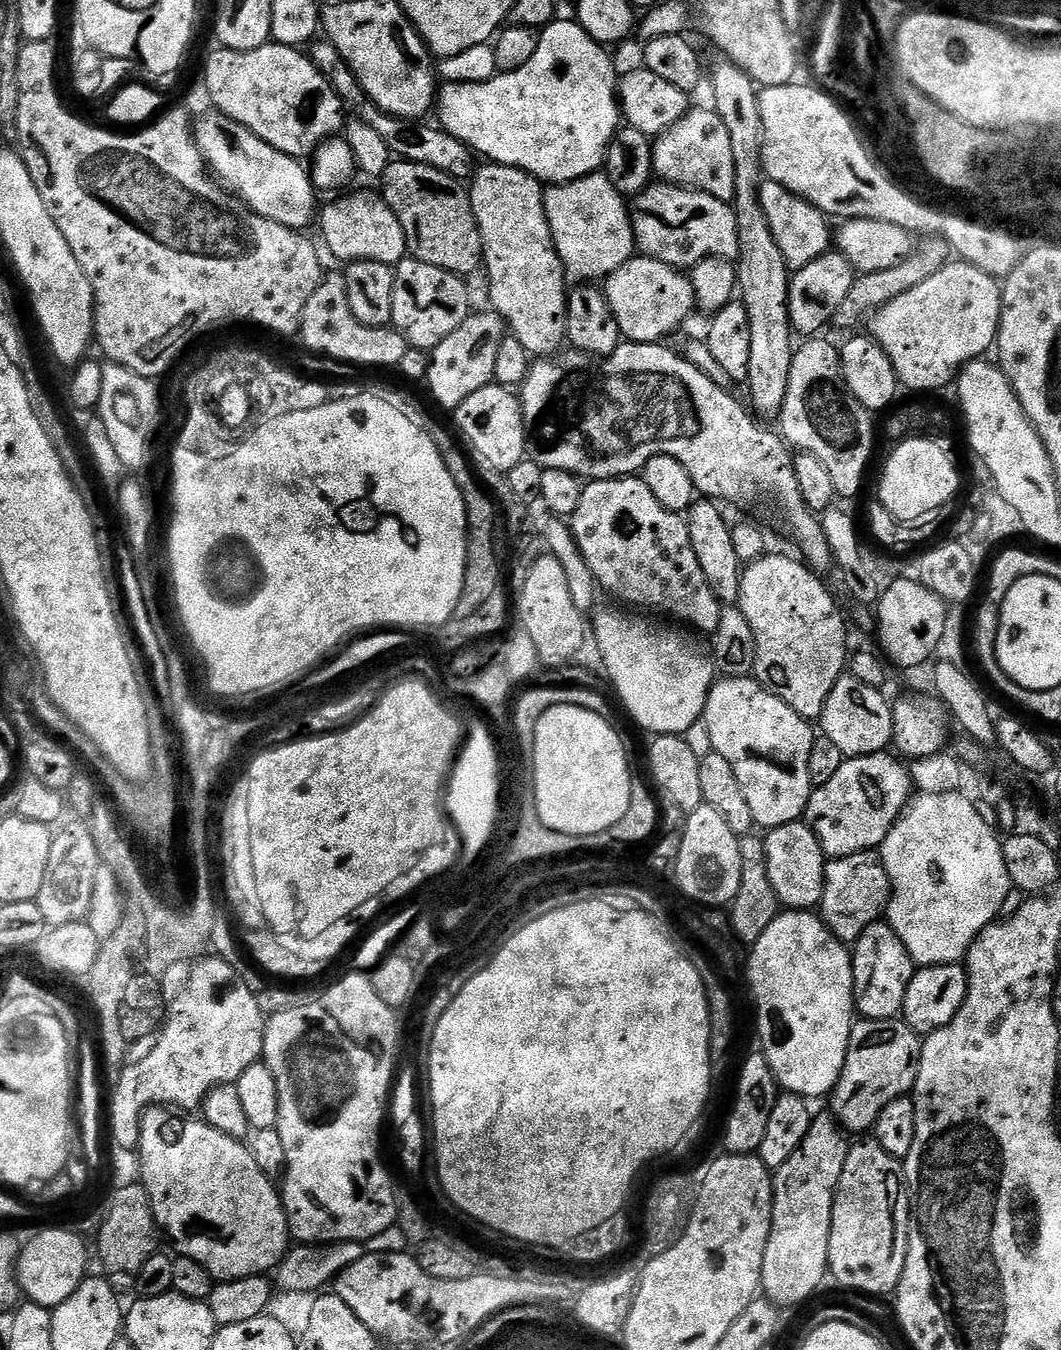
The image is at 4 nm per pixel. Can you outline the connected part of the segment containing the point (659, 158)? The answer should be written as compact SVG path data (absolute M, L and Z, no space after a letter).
M693 107L683 118L678 122L674 122L674 126L670 126L670 130L666 130L662 135L655 137L652 146L652 170L653 173L663 183L676 184L680 188L692 188L695 192L705 192L710 194L714 198L719 200L727 200L729 202L736 199L736 175L734 174L734 149L730 146L730 133L726 130L726 122L722 122L722 118L711 107L708 108L696 108Z

